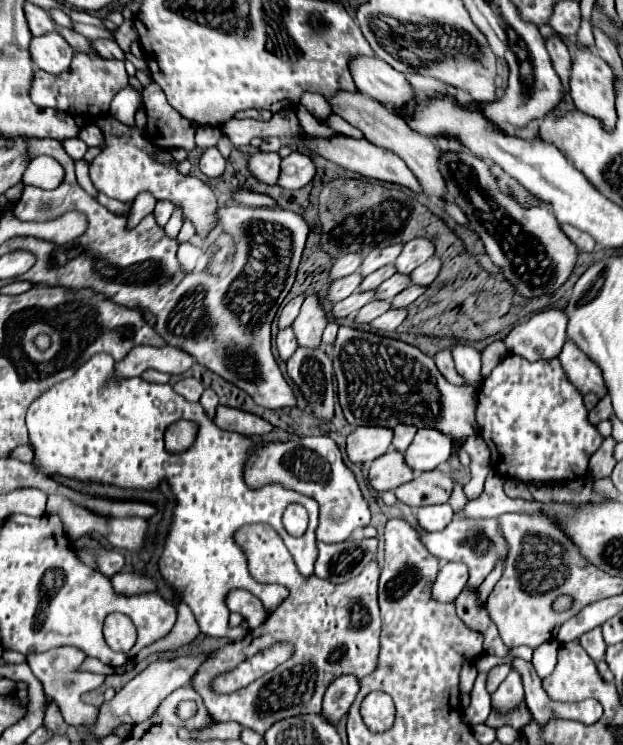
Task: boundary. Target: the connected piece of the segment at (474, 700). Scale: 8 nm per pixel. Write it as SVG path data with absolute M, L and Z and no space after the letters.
M480 672L478 678L476 678L476 684L474 684L474 690L472 690L472 698L470 698L470 706L464 708L464 720L470 724L470 726L476 726L476 724L484 724L488 714L490 714L490 694L486 692L484 688L486 684L486 672Z

